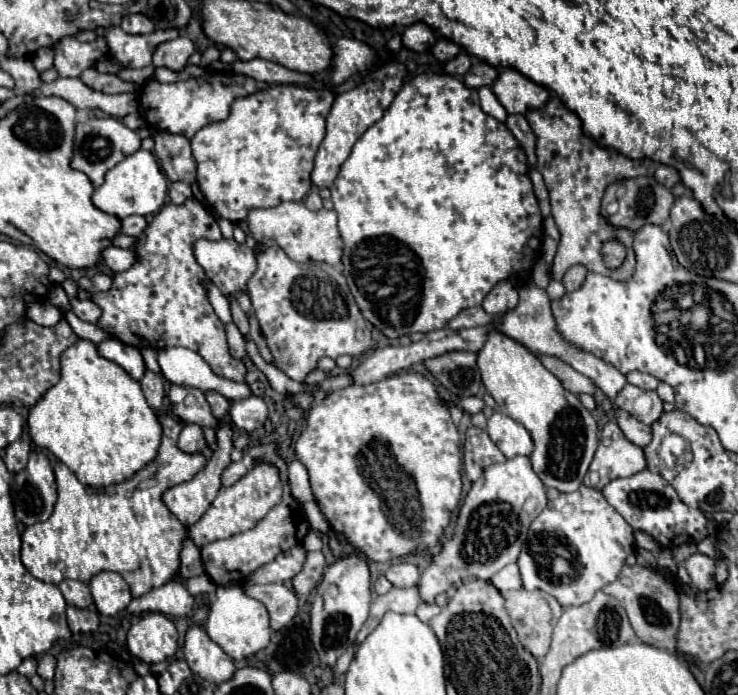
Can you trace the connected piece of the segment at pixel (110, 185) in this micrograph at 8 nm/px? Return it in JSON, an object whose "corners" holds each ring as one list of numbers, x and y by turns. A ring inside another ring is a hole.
{"corners":[[138,150,132,156,126,156,120,164,116,164,108,174,102,186,98,186,92,194,92,202,96,208,118,216,120,220,132,214,152,216,156,214,166,200,168,178,162,173,156,158,148,150]]}

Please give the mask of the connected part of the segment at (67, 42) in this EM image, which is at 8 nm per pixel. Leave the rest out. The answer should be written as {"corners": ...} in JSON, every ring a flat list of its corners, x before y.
{"corners":[[62,38,62,42,54,44,54,68,60,76,80,76,106,52,108,46,102,38,90,44,82,44,76,38]]}

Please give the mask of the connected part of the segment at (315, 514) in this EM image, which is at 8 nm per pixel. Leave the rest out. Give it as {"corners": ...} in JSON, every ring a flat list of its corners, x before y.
{"corners":[[306,502,306,504,304,504,304,512,306,512,306,518,308,518,310,530,314,530,314,532,320,532,320,534,328,534,330,526,328,526,326,518,322,516,322,512,318,510,316,502]]}

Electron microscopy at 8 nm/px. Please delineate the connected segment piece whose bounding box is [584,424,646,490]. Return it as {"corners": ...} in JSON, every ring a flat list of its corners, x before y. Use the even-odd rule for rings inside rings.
{"corners":[[606,424,600,432,600,444,584,478,584,484,601,490,606,482,612,482,614,478,628,478,644,468,644,450,632,444,620,432,618,424]]}

